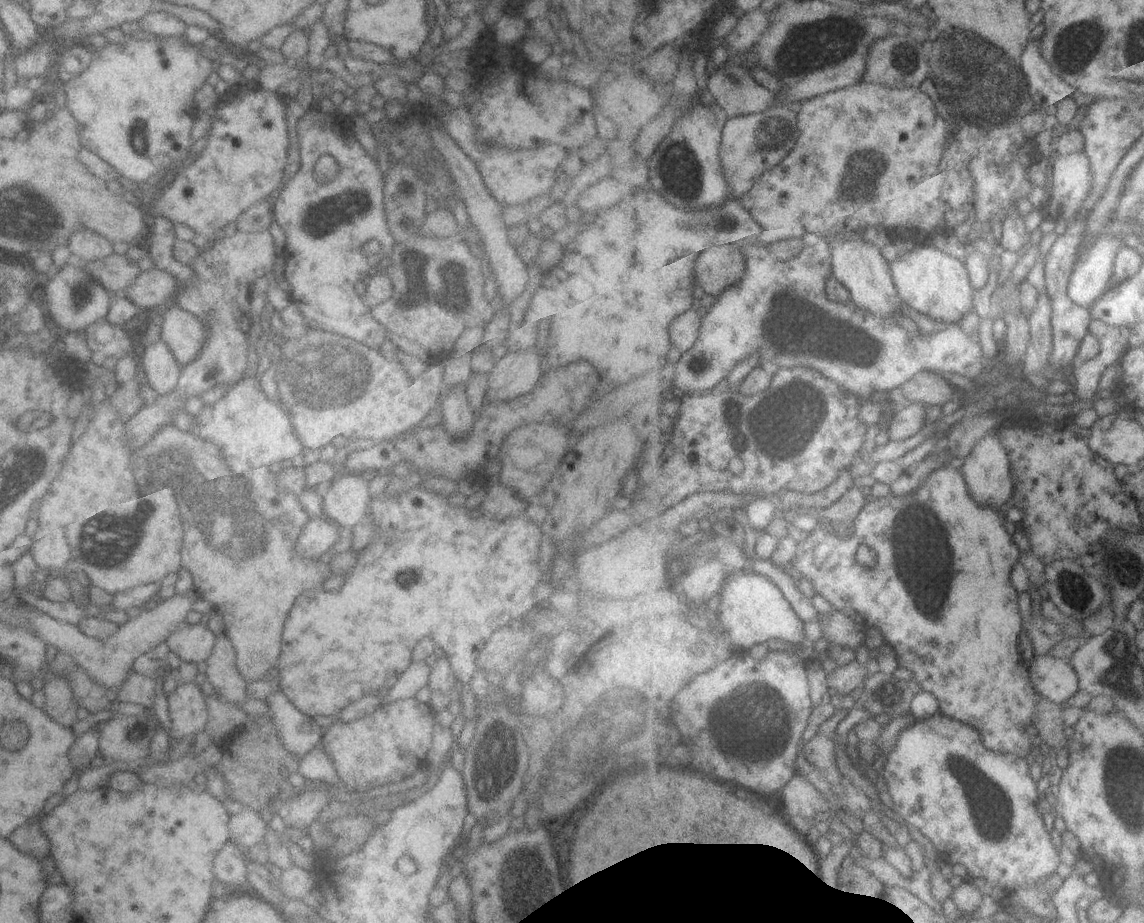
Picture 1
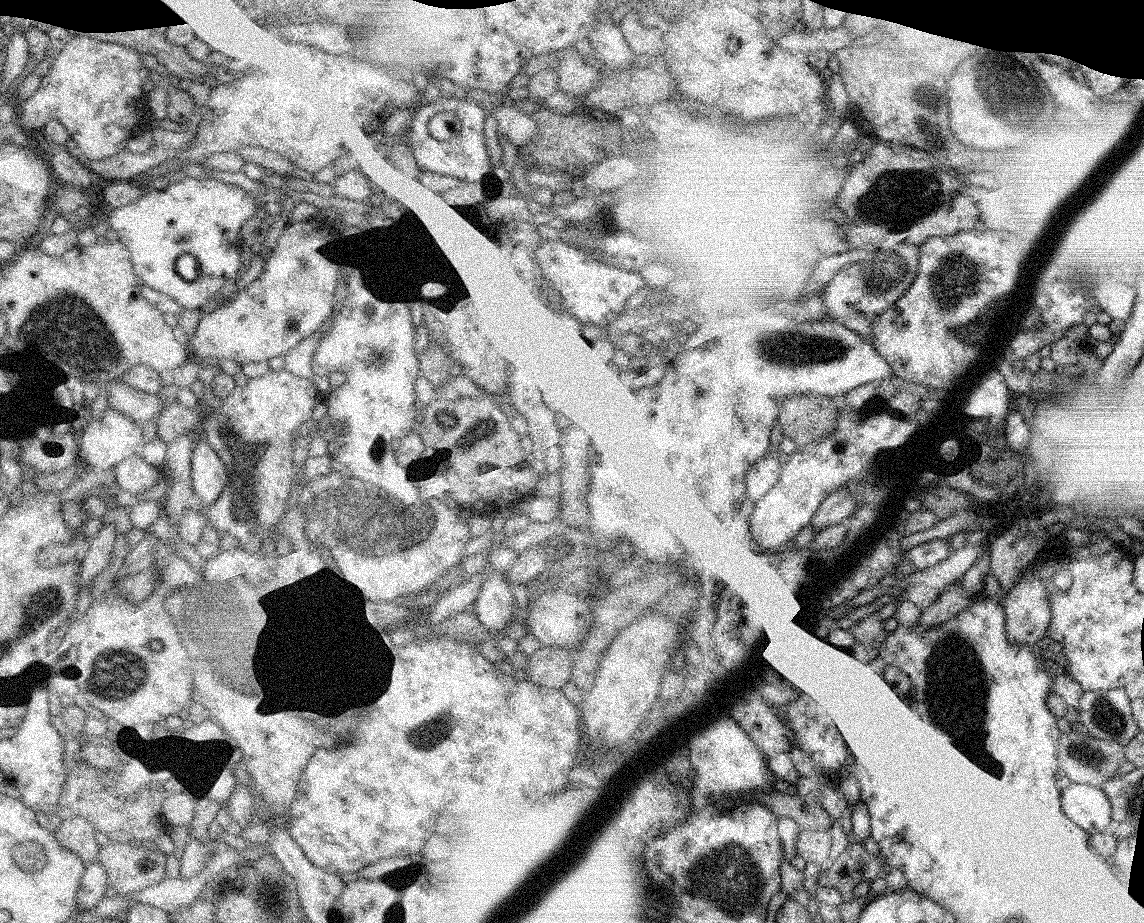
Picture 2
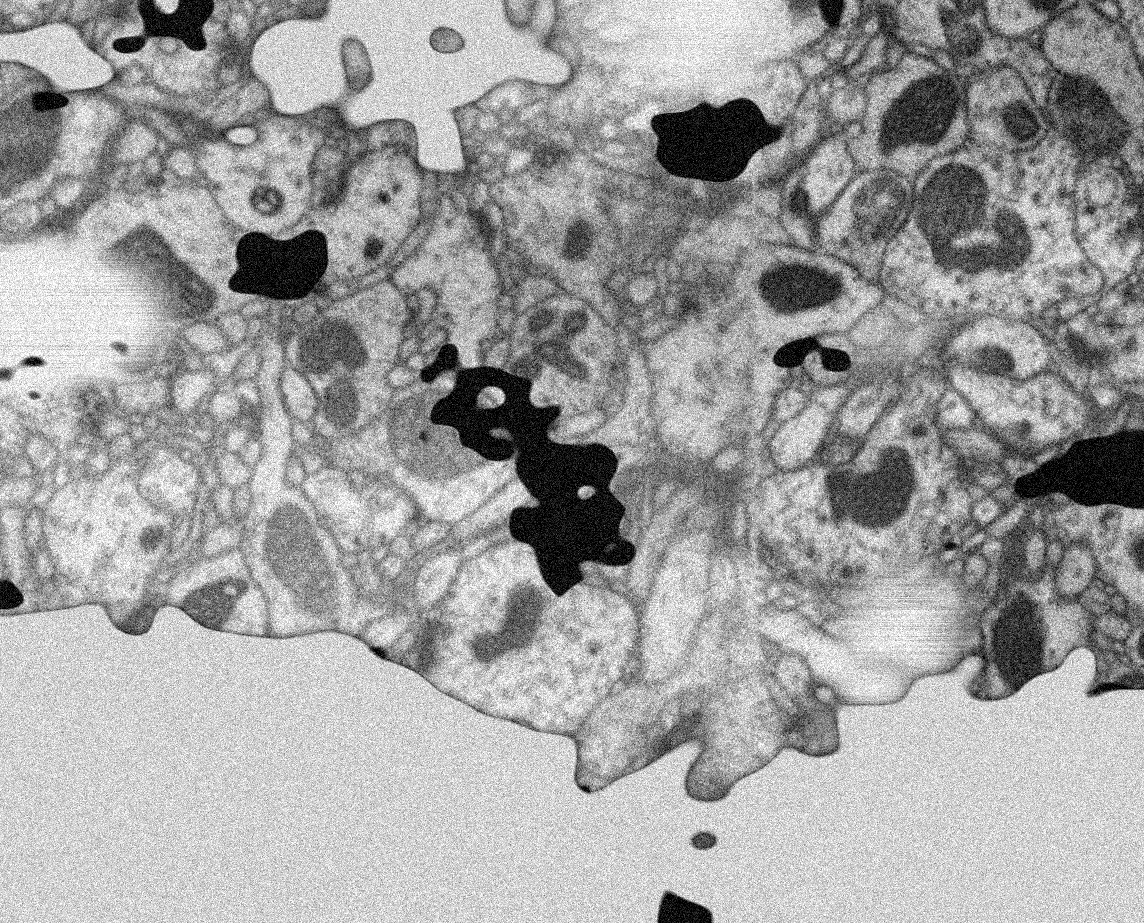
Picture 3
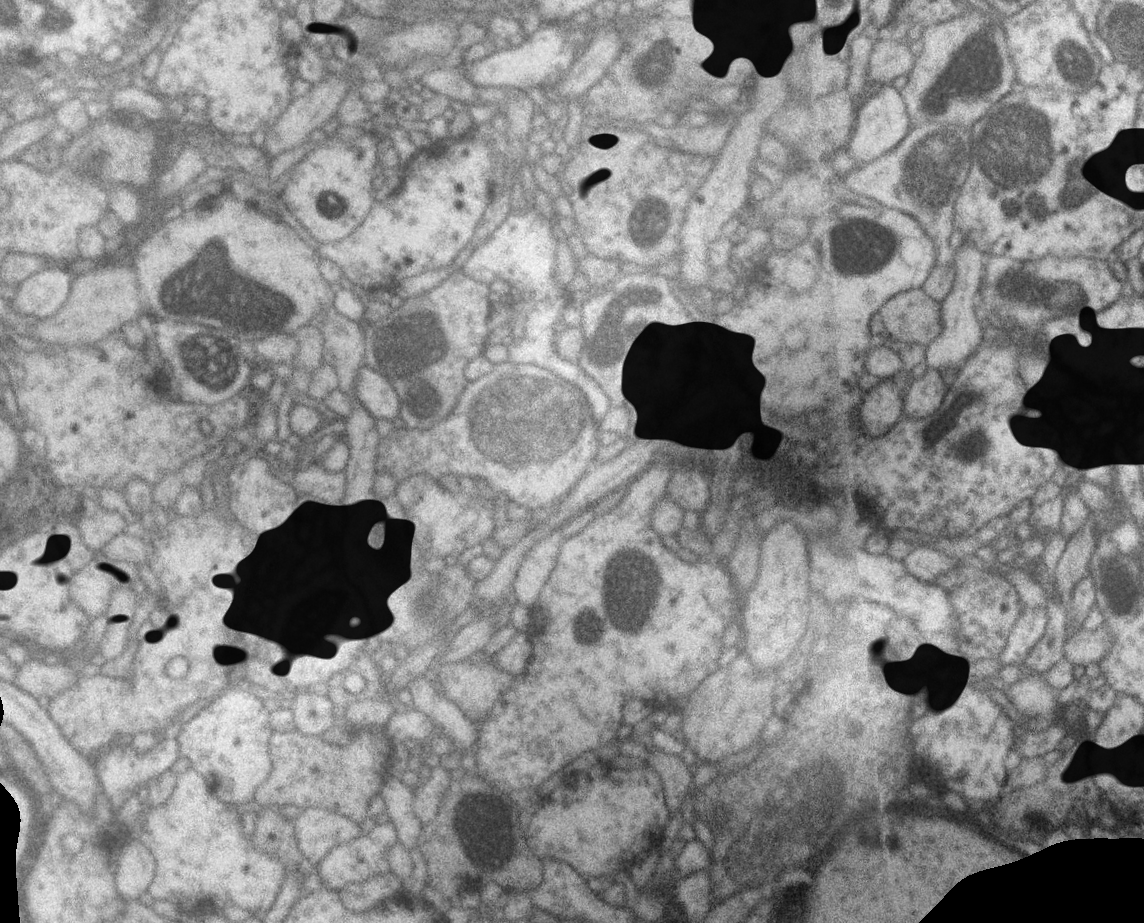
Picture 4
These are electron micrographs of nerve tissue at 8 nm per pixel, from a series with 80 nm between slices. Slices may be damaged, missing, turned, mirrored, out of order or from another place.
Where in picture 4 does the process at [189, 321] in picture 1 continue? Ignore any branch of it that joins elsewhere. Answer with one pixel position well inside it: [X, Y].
[373, 391]

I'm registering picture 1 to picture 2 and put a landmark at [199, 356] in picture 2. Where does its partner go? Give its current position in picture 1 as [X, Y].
[155, 223]

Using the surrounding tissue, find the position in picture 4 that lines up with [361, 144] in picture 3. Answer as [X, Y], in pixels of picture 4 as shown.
[422, 142]

